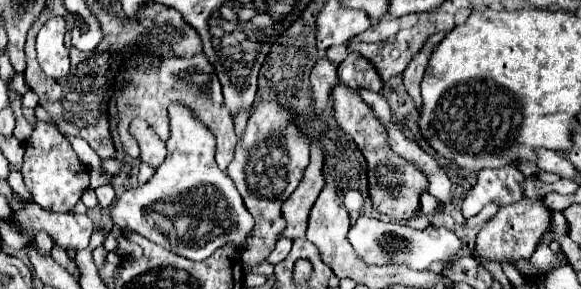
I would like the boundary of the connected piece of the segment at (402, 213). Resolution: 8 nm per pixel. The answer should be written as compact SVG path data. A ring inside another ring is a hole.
M336 85L336 89L332 89L330 93L330 103L334 109L336 123L344 129L344 133L348 133L356 141L358 149L362 151L368 163L368 193L378 213L388 215L392 221L398 223L406 223L408 219L416 217L420 211L420 195L428 189L426 175L414 163L402 159L390 149L388 131L384 129L384 123L372 113L372 109L368 109L368 105L364 105L364 101L360 101L360 95L354 89Z

